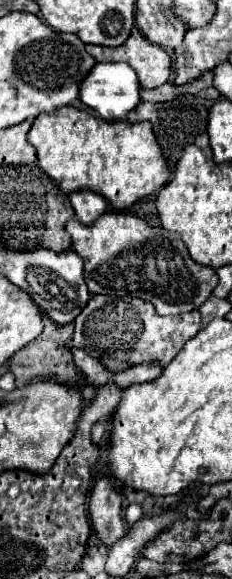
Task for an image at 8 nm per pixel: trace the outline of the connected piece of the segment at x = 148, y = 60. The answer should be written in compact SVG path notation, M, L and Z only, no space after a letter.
M136 27L132 29L130 39L120 47L86 45L86 49L96 61L104 61L104 63L124 61L132 65L144 89L154 89L170 81L170 69L172 69L170 53L146 41L146 37Z

